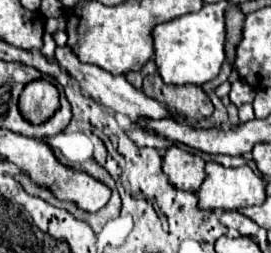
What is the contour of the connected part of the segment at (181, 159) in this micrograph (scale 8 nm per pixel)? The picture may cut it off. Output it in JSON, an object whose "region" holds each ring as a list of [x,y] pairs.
{"region":[[[171,147],[163,157],[163,173],[167,175],[169,183],[183,191],[199,191],[205,179],[205,161],[197,155],[191,155],[179,147]]]}

